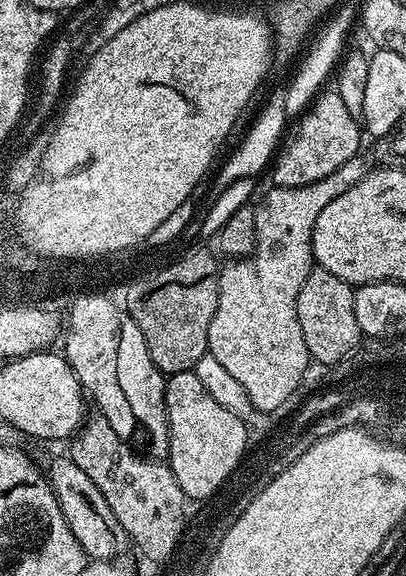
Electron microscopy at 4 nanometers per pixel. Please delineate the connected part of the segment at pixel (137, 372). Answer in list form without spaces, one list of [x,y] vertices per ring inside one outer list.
[[[125,312],[125,318],[129,318],[129,322],[125,322],[123,326],[123,338],[119,346],[119,385],[117,386],[123,391],[123,396],[129,404],[131,422],[140,424],[144,434],[147,435],[147,444],[152,452],[150,455],[163,458],[167,456],[167,408],[163,404],[167,382],[164,373],[160,372],[159,367],[153,362],[141,330],[137,330],[129,313]]]

